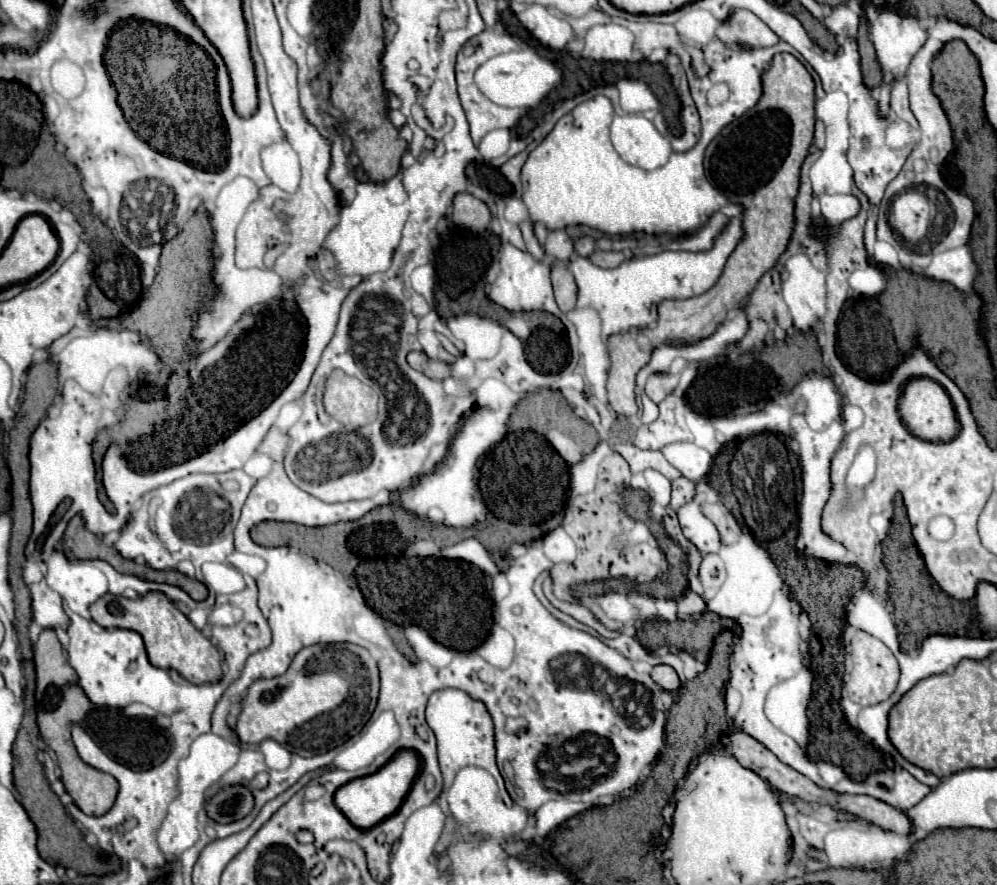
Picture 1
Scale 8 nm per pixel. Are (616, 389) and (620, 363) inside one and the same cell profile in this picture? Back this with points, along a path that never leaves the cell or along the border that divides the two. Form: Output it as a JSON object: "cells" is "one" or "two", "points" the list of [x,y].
{"cells":"one","points":[[616,376]]}

